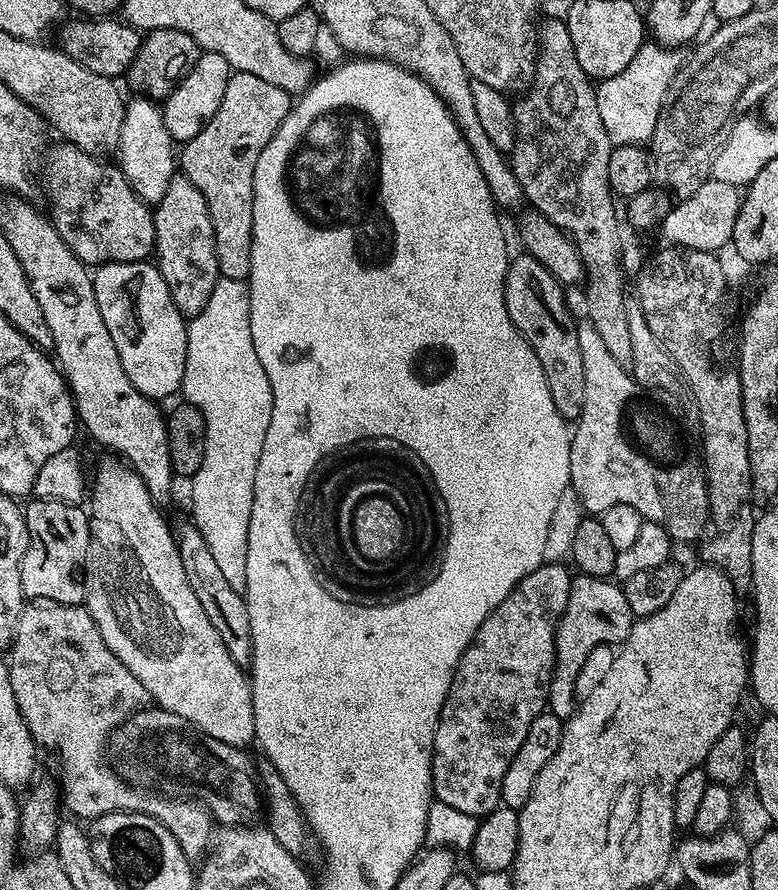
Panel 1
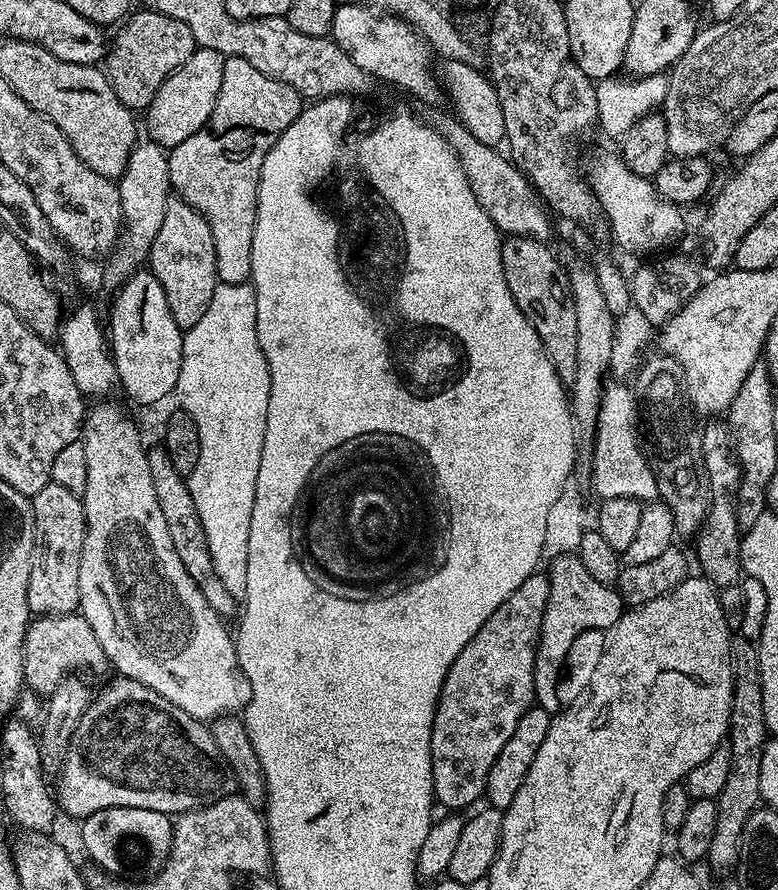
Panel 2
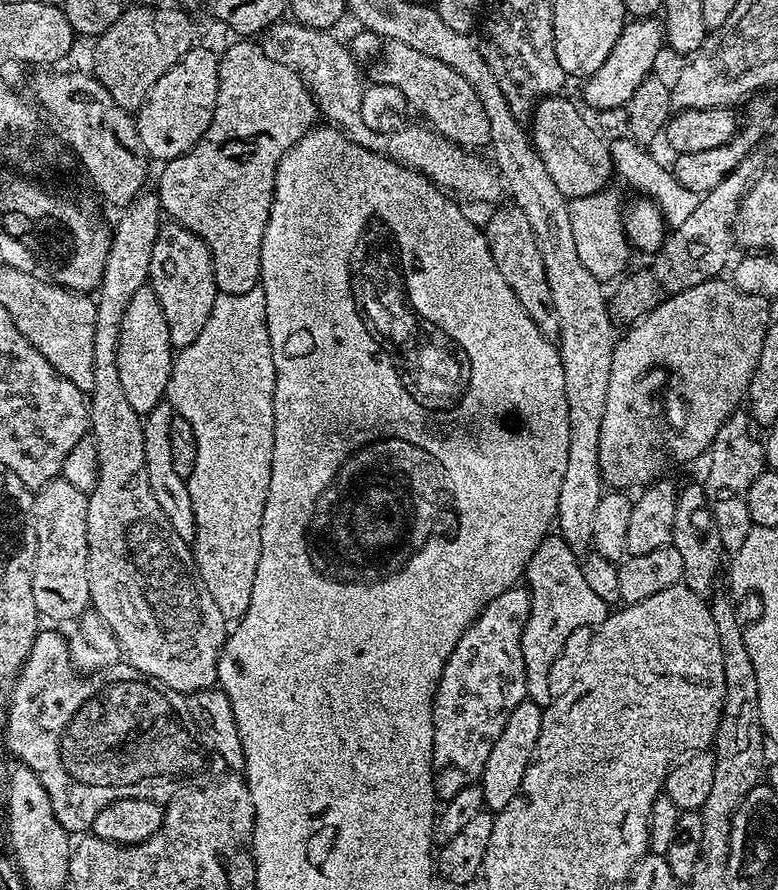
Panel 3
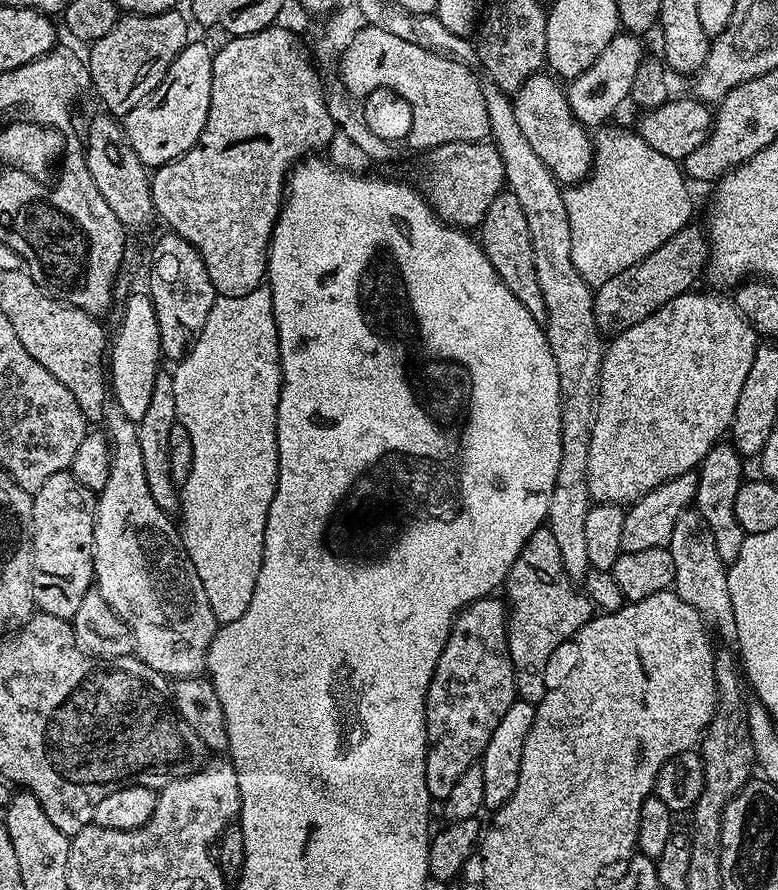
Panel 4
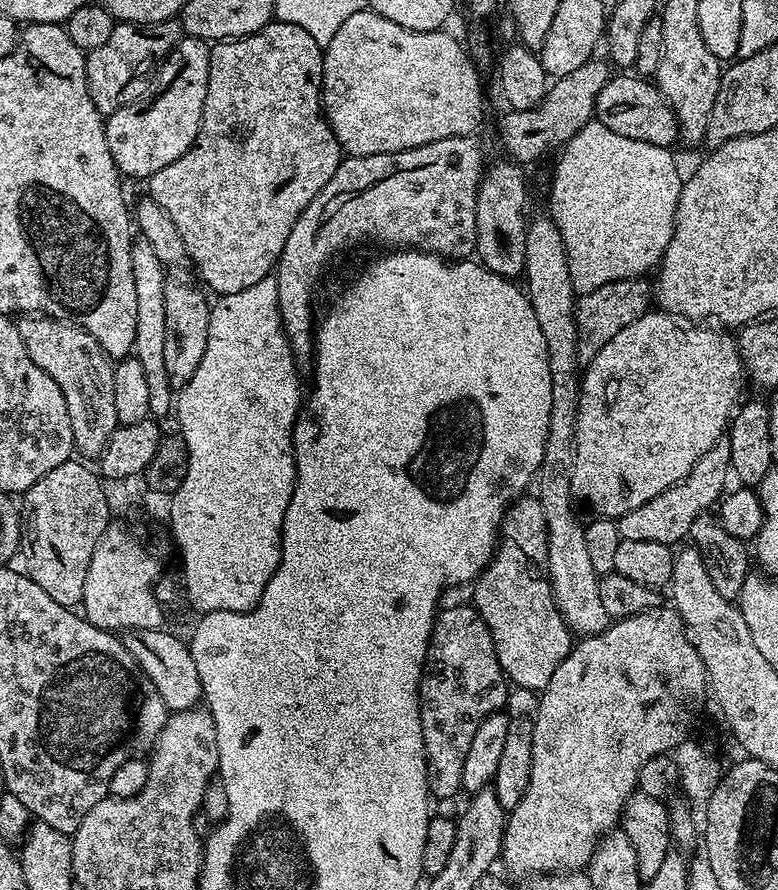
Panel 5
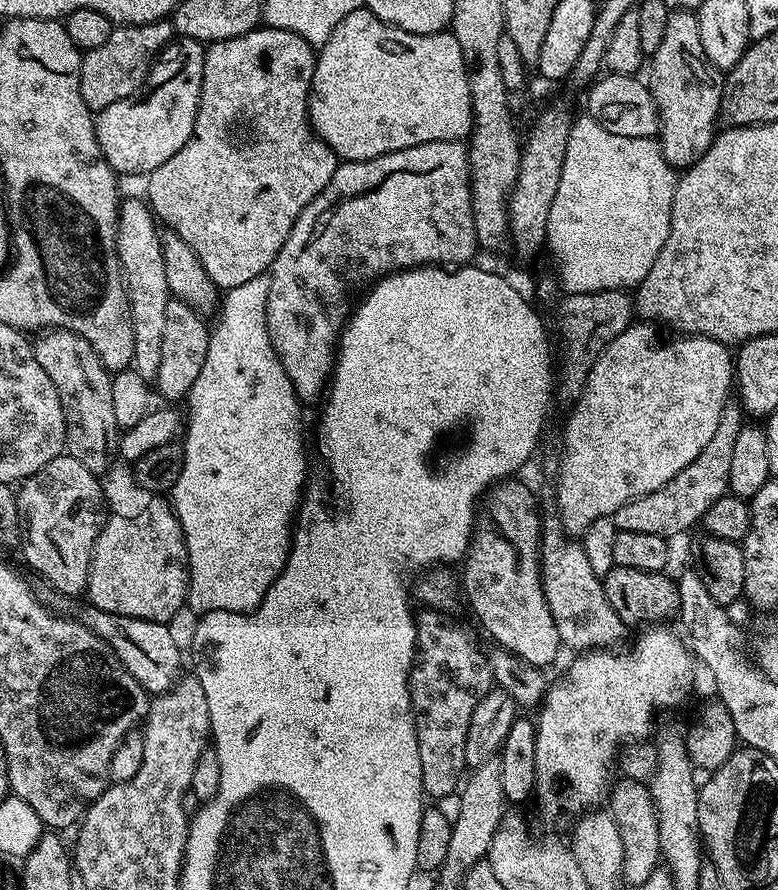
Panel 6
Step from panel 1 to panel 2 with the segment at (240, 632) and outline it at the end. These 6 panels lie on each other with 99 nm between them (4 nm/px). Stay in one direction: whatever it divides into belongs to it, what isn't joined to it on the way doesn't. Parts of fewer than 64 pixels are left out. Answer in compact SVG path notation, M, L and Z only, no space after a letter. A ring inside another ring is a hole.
M163 446L148 448L150 462L150 478L154 482L154 495L158 497L158 507L166 517L166 530L170 530L170 539L174 542L174 550L182 566L186 566L186 574L194 578L194 586L202 590L202 598L210 602L210 606L222 617L231 618L237 615L238 602L230 590L226 590L214 571L214 558L210 558L210 546L206 542L206 530L202 530L202 518L198 518L198 510L194 506L194 498L190 498L188 481L178 470L174 470L174 462L170 462L170 454Z

